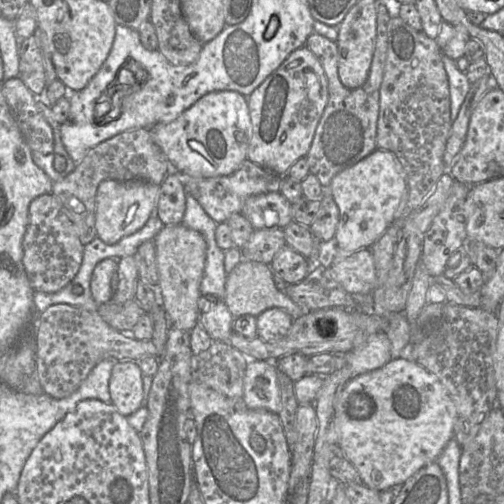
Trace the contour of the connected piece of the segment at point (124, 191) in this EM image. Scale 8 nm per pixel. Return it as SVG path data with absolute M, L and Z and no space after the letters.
M133 179L129 181L103 180L96 193L96 231L106 244L113 245L141 229L157 207L160 185Z

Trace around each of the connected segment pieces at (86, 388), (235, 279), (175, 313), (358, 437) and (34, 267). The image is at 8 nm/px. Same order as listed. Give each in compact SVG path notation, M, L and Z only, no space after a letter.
M115 359L101 360L72 394L61 399L68 399L68 402L73 402L73 406L86 399L98 399L112 404L109 381L115 362Z
M243 259L227 274L224 302L234 318L241 315L258 316L265 310L278 307L285 310L292 319L297 319L311 310L304 310L293 302L286 292L277 289L274 283L273 271L269 264Z
M183 223L165 225L154 238L156 245L156 261L159 274L159 299L162 298L170 325L191 331L198 323L198 299L201 296L202 281L207 243L196 230L186 227Z
M410 358L392 359L379 369L352 378L335 405L338 446L357 469L367 487L387 490L402 485L425 465L437 460L448 441L454 438L456 406L439 378Z
M44 194L30 203L29 223L23 239L23 265L34 291L55 293L67 286L81 266L83 250L77 227L58 197Z

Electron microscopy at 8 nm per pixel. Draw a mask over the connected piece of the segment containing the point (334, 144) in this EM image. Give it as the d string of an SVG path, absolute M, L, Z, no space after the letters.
M377 1L376 41L372 62L366 82L359 88L348 89L338 76L337 43L311 33L305 43L319 59L327 81L328 101L316 128L311 147L306 155L309 171L317 177L323 188L328 188L332 178L342 170L351 167L369 154L376 146L377 122L379 115L380 86L384 74L387 54L387 25L391 18L388 9Z

